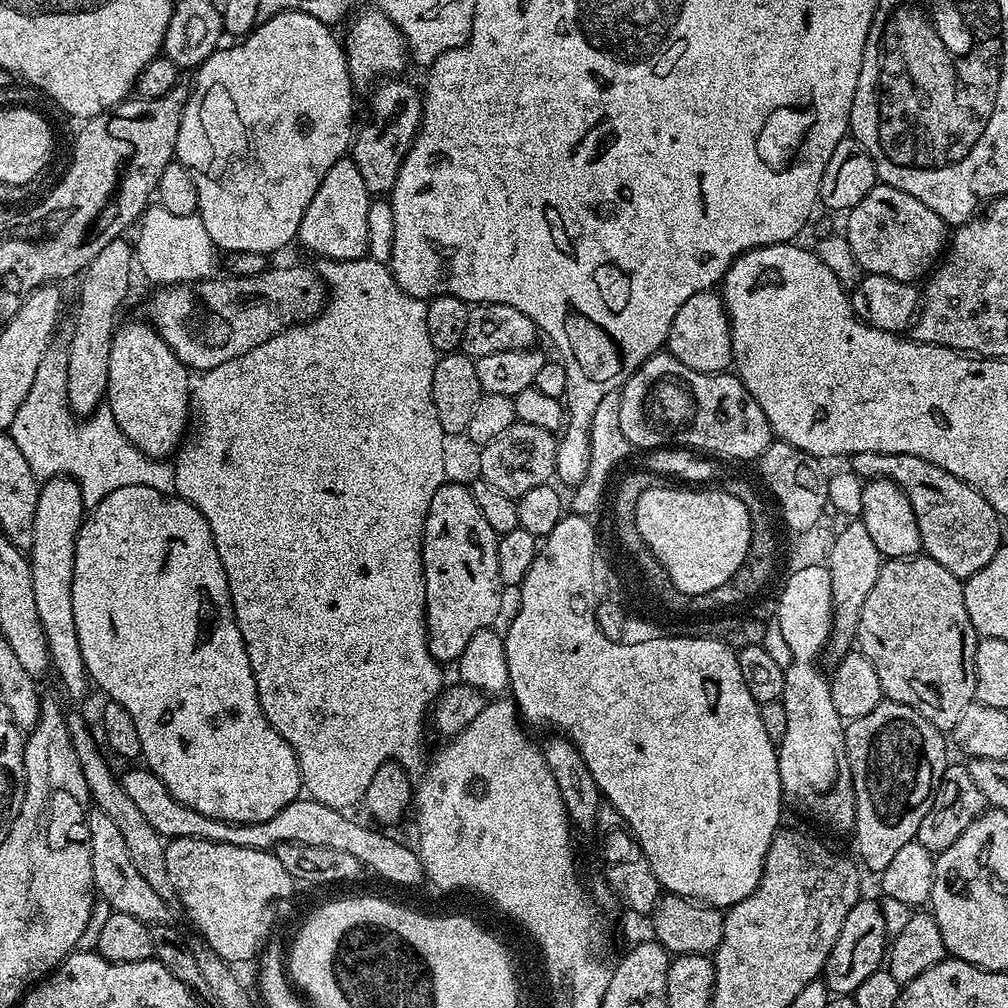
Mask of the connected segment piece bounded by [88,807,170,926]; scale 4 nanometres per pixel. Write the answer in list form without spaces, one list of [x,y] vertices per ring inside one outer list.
[[[93,807],[88,814],[88,841],[90,842],[92,882],[99,899],[105,900],[113,912],[130,914],[130,918],[138,918],[143,924],[151,926],[165,923],[169,919],[169,905],[164,904],[162,898],[154,894],[146,878],[138,874],[118,825],[97,807]]]

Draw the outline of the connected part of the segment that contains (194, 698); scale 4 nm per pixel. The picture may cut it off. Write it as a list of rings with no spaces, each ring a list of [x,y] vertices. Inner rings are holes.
[[[122,486],[122,490],[114,490],[114,494],[91,509],[84,525],[80,527],[76,539],[72,593],[78,646],[82,650],[91,683],[95,687],[97,684],[108,695],[109,701],[130,710],[130,718],[134,718],[134,726],[138,726],[138,738],[142,738],[143,763],[148,771],[162,781],[166,790],[174,794],[178,802],[190,806],[190,810],[198,810],[198,814],[204,814],[206,818],[231,824],[254,824],[274,818],[280,810],[301,795],[300,763],[296,751],[289,746],[286,738],[278,735],[262,710],[256,675],[250,666],[248,651],[232,609],[226,570],[218,558],[218,550],[214,546],[214,538],[206,518],[191,502],[182,500],[175,494],[167,496],[158,490],[150,490],[150,486]]]

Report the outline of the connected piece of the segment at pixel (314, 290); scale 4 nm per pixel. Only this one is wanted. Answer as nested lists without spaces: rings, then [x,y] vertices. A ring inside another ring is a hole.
[[[296,264],[293,268],[272,268],[269,272],[260,272],[257,276],[232,276],[229,280],[209,278],[191,284],[160,286],[148,300],[147,319],[157,334],[174,350],[174,354],[189,370],[207,370],[222,366],[234,358],[244,356],[250,350],[262,346],[295,324],[307,324],[319,316],[328,303],[328,285],[320,277],[315,267],[303,268]]]

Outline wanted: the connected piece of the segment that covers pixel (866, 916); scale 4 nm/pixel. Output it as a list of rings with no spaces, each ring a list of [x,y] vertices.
[[[862,898],[846,914],[846,922],[842,922],[842,930],[838,934],[838,942],[834,942],[828,961],[824,964],[822,983],[829,993],[836,996],[852,996],[870,974],[881,971],[886,960],[886,949],[890,937],[886,930],[886,918],[882,916],[879,903],[874,899]]]

